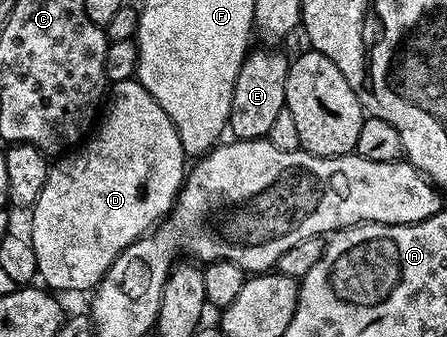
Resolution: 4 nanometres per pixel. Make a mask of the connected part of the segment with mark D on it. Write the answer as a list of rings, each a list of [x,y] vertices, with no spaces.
[[[136,78],[112,84],[107,95],[107,106],[104,108],[95,130],[80,144],[77,153],[77,156],[73,156],[73,153],[66,154],[50,166],[47,173],[47,185],[43,185],[43,193],[39,193],[35,205],[31,209],[33,220],[29,223],[29,231],[27,230],[27,238],[33,242],[35,249],[35,261],[40,282],[53,293],[62,293],[61,291],[92,292],[115,261],[115,257],[119,257],[119,253],[123,253],[123,249],[127,249],[127,245],[131,245],[136,239],[140,239],[142,235],[152,231],[173,210],[173,203],[177,200],[177,194],[181,192],[181,184],[184,183],[187,174],[187,156],[171,117],[167,117],[167,113],[163,113],[159,101],[155,101],[155,97],[151,97],[151,93],[147,93],[147,89],[143,89],[143,85],[138,83]]]

